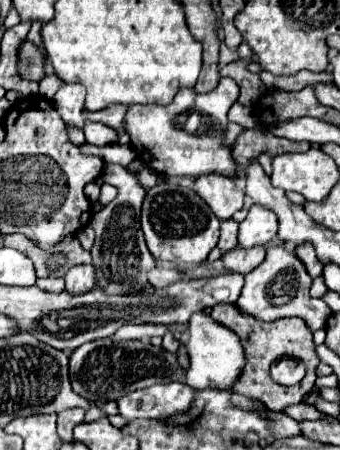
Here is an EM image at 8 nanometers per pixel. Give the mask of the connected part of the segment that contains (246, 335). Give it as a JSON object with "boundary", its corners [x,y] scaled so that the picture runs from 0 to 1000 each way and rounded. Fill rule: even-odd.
{"boundary":[[[638,676],[621,689],[621,707],[632,716],[644,716],[650,724],[685,733],[709,751],[709,764],[721,773],[726,813],[721,813],[709,840],[697,844],[697,853],[685,858],[685,871],[750,884],[750,889],[768,889],[791,911],[826,916],[838,902],[879,898],[891,889],[891,880],[921,862],[921,853],[926,853],[926,818],[938,809],[938,796],[926,787],[921,742],[915,742],[915,733],[903,729],[903,720],[885,707],[832,707],[832,711],[815,711],[815,716],[756,716],[756,707],[732,707],[732,702],[709,698],[691,676]],[[832,791],[879,796],[879,800],[891,800],[903,809],[903,836],[868,858],[826,858],[826,853],[803,849],[797,836],[791,836],[797,800],[821,800]]]}

